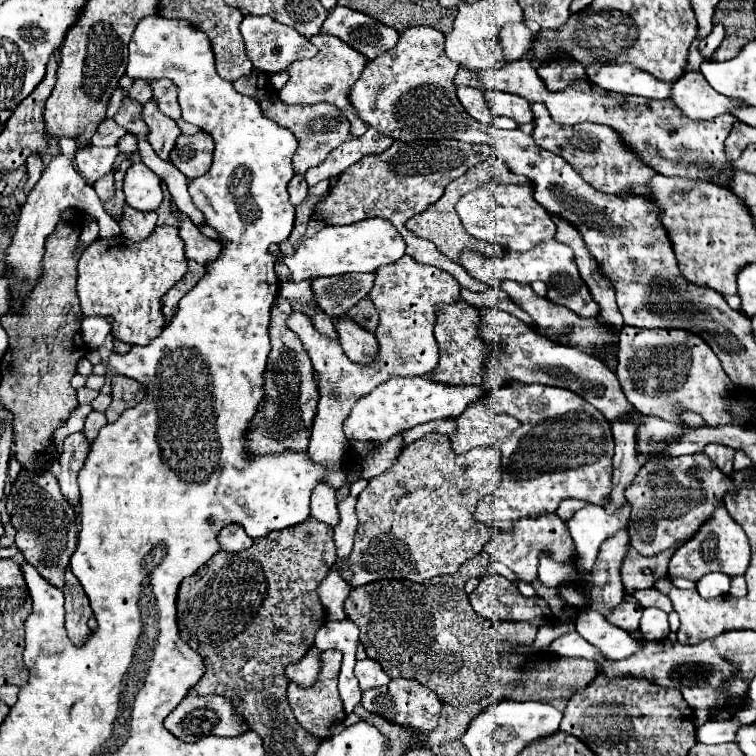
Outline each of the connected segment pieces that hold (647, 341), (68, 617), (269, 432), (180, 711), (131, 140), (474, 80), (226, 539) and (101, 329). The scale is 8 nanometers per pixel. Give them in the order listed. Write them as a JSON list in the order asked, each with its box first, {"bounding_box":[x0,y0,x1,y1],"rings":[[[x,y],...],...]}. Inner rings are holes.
[{"bounding_box":[615,326,733,426],"rings":[[[623,326],[619,332],[617,344],[617,368],[615,374],[619,376],[623,392],[627,392],[629,404],[641,414],[661,416],[665,420],[673,420],[679,416],[681,410],[693,410],[707,420],[709,426],[733,424],[733,416],[727,410],[727,400],[733,390],[733,382],[723,372],[717,356],[713,350],[699,340],[699,336],[685,332],[685,330],[643,330],[635,326]]]},{"bounding_box":[63,566,93,644],"rings":[[[69,566],[65,570],[63,594],[65,594],[65,630],[67,630],[67,636],[73,644],[81,644],[87,638],[87,634],[91,632],[87,626],[87,620],[93,612],[91,612],[89,598],[85,594],[81,582],[75,578],[75,574],[71,572]]]},{"bounding_box":[247,298,319,454],"rings":[[[277,298],[271,308],[271,326],[269,326],[273,350],[269,354],[267,372],[265,372],[267,400],[261,404],[257,416],[253,418],[253,426],[249,428],[247,434],[249,450],[255,454],[285,452],[285,450],[303,452],[309,446],[311,426],[319,402],[319,390],[317,390],[311,358],[303,350],[299,338],[285,326],[289,314],[293,314],[291,304],[283,298]]]},{"bounding_box":[165,694,249,742],"rings":[[[189,694],[165,720],[165,728],[183,742],[197,742],[209,734],[213,736],[237,736],[249,730],[243,716],[239,716],[231,704],[231,700],[223,696],[199,696]]]},{"bounding_box":[119,134,139,152],"rings":[[[125,134],[119,140],[119,150],[121,152],[137,152],[137,142],[139,142],[139,138],[135,134]]]},{"bounding_box":[455,68,483,88],"rings":[[[459,68],[457,76],[455,76],[455,82],[457,84],[463,84],[463,86],[473,86],[473,88],[483,88],[479,76],[475,70],[465,70],[465,68]]]},{"bounding_box":[219,524,253,552],"rings":[[[229,524],[219,532],[219,544],[221,544],[221,550],[241,552],[241,550],[247,550],[253,544],[253,540],[245,534],[243,526]]]},{"bounding_box":[81,318,111,348],"rings":[[[85,318],[81,322],[81,334],[89,348],[99,348],[109,332],[111,324],[105,318]]]}]

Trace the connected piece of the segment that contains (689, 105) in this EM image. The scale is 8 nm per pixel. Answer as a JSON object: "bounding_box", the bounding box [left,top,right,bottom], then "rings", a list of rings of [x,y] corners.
{"bounding_box":[671,72,741,120],"rings":[[[699,72],[683,74],[673,84],[671,100],[675,100],[679,108],[693,120],[711,120],[713,116],[729,112],[733,106],[741,106],[739,102],[717,94]]]}

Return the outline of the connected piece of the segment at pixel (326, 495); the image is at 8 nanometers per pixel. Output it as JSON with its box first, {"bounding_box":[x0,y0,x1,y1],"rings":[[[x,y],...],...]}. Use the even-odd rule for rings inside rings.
{"bounding_box":[311,484,339,526],"rings":[[[317,484],[311,496],[311,516],[317,518],[319,522],[325,522],[329,526],[337,526],[339,524],[339,512],[337,512],[337,498],[335,498],[335,490],[331,486]]]}

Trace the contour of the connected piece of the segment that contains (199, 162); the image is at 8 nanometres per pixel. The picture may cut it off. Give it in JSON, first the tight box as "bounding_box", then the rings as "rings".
{"bounding_box":[171,132,213,180],"rings":[[[197,132],[193,136],[179,136],[175,148],[171,150],[171,164],[179,168],[189,180],[203,176],[211,166],[213,140],[207,132]]]}

